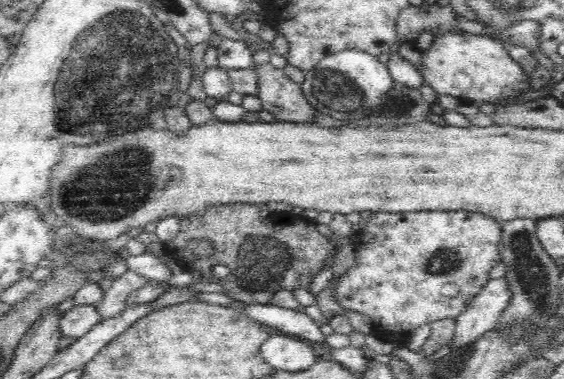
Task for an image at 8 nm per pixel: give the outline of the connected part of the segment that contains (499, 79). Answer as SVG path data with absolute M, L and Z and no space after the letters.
M462 30L449 31L434 37L428 51L421 52L422 76L438 95L454 95L498 103L508 97L516 97L528 89L528 75L522 70L518 61L510 58L509 51L498 40L492 40L488 35L478 35Z

